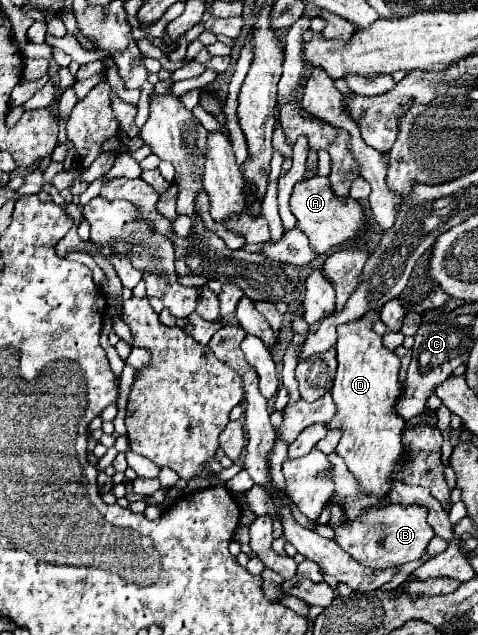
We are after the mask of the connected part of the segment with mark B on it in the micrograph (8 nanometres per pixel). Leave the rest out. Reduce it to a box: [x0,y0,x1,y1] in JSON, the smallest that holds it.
[332,504,434,570]

